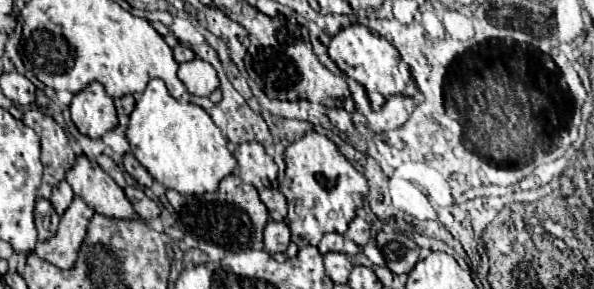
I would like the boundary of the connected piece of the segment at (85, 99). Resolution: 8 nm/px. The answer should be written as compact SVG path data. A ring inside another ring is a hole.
M92 82L82 92L74 94L70 114L74 126L90 138L102 138L108 130L118 126L112 98L104 92L100 82Z

